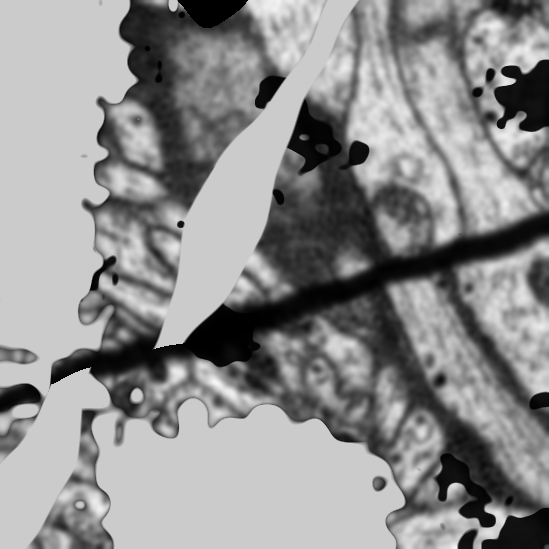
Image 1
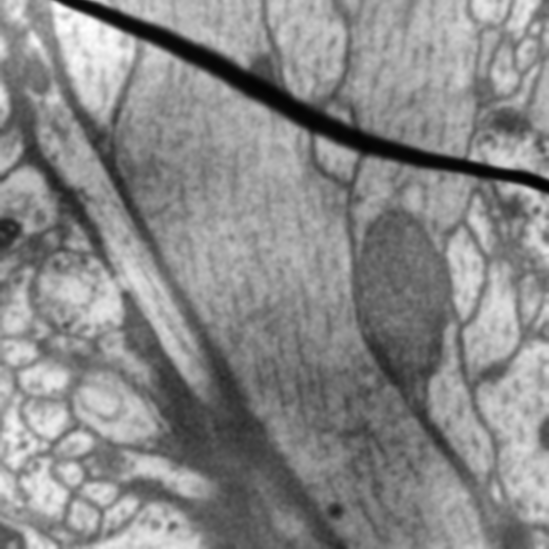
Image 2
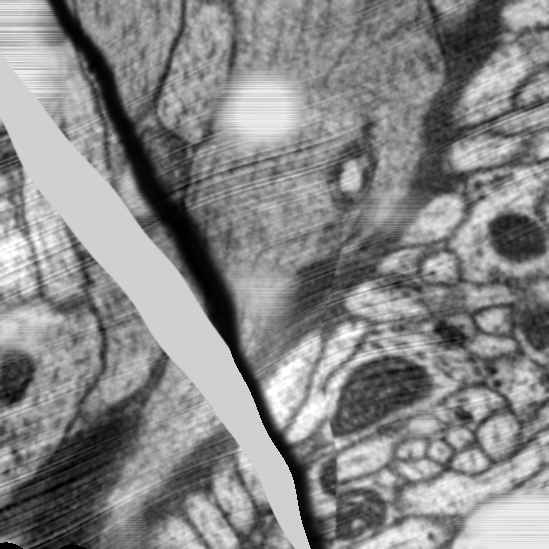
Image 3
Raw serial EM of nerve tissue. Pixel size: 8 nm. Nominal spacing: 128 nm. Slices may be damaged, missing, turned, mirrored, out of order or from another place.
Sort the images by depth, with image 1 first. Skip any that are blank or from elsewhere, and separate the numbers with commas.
1, 3, 2

